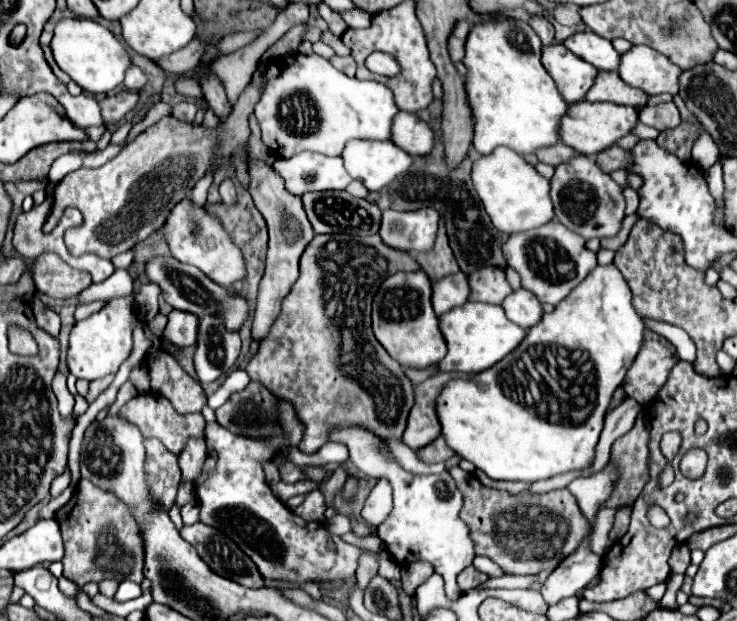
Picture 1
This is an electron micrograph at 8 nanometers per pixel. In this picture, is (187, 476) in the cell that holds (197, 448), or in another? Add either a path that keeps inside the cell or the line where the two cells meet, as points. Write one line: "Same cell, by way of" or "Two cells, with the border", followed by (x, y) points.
Same cell, by way of (191, 467)

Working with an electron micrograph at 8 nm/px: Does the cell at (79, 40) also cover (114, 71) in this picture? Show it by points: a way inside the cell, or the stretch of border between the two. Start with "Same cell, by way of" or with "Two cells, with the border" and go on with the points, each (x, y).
Same cell, by way of (97, 53)

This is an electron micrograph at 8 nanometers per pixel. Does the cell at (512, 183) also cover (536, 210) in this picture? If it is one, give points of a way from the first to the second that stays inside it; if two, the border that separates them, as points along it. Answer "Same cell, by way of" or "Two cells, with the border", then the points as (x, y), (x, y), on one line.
Same cell, by way of (526, 196)

